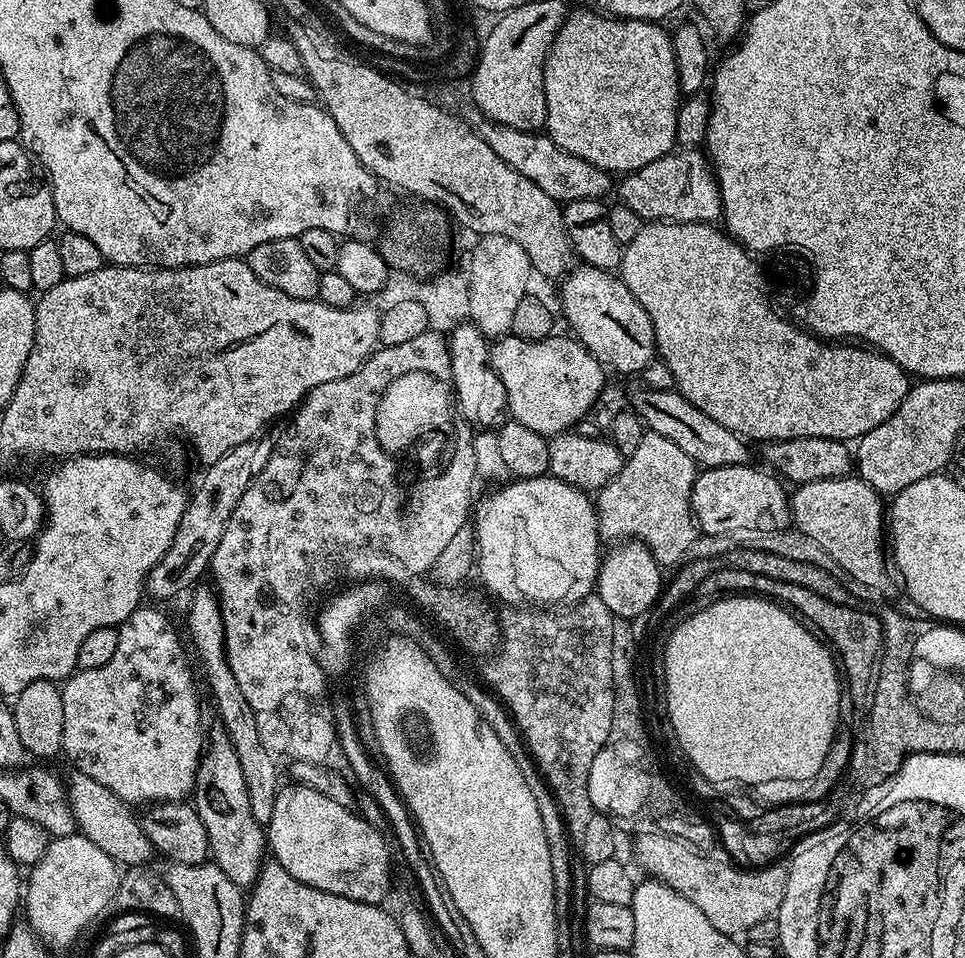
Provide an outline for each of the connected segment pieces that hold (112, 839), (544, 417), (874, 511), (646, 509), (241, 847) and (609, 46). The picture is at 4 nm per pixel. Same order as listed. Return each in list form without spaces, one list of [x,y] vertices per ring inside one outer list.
[[[75,770],[69,771],[68,784],[66,780],[66,799],[72,806],[72,817],[76,820],[79,835],[90,838],[98,850],[106,850],[110,858],[120,866],[148,866],[153,862],[154,849],[150,838],[140,828],[140,822],[135,812],[123,800],[102,782],[94,782],[86,774]]]
[[[553,334],[546,340],[502,336],[491,345],[490,359],[496,377],[506,386],[508,416],[547,438],[575,429],[604,392],[604,365],[568,334]]]
[[[855,474],[806,482],[795,491],[790,496],[792,524],[806,538],[814,538],[840,564],[841,573],[849,572],[858,583],[876,592],[890,591],[893,573],[886,559],[886,504],[880,501],[881,493]]]
[[[645,431],[641,443],[624,461],[622,470],[597,491],[594,503],[601,539],[635,540],[647,546],[656,563],[676,566],[685,559],[697,537],[692,515],[692,487],[698,465],[670,438]]]
[[[216,726],[213,732],[211,729],[207,733],[206,747],[196,767],[195,796],[196,813],[202,818],[202,826],[206,826],[211,863],[219,866],[222,874],[242,890],[251,889],[260,877],[260,868],[266,863],[266,828],[254,818],[254,810],[250,810],[242,766],[223,727]]]
[[[591,7],[569,11],[564,17],[564,24],[558,30],[558,34],[552,40],[552,48],[544,59],[544,93],[546,94],[546,121],[547,135],[552,137],[553,142],[562,150],[574,154],[578,158],[586,158],[594,166],[606,170],[610,174],[627,174],[654,162],[658,158],[667,156],[677,147],[675,122],[677,107],[681,103],[682,93],[678,86],[678,74],[676,73],[676,59],[672,49],[672,37],[666,31],[663,32],[659,23],[650,20],[627,20],[616,19],[615,16],[605,15]]]

